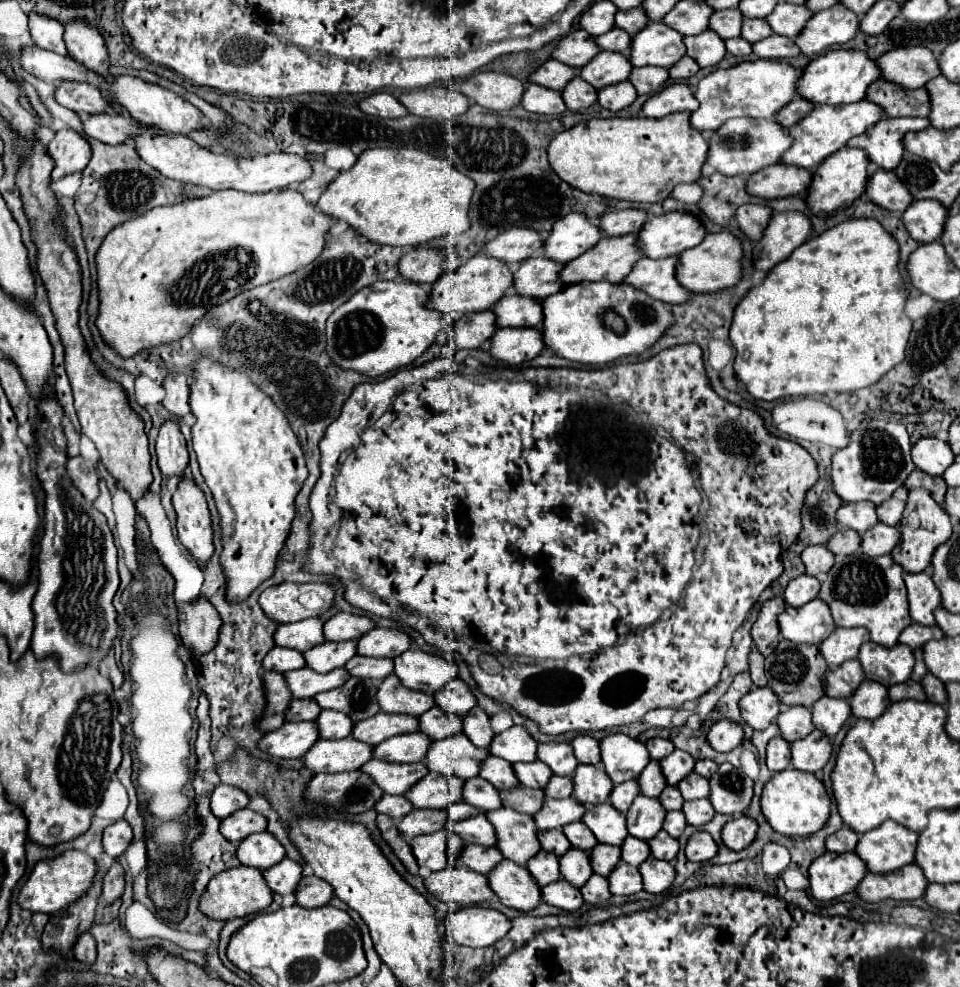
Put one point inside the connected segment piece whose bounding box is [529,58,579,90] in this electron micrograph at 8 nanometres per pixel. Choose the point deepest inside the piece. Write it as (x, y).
(553, 74)

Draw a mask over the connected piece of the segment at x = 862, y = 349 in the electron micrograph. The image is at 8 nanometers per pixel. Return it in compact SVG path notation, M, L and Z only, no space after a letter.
M853 218L853 220L845 220L845 222L837 224L835 228L827 230L819 236L809 238L805 244L795 248L787 260L783 260L781 264L775 264L769 270L769 274L765 276L765 280L759 286L753 286L745 294L745 298L737 304L735 316L731 322L729 338L737 352L733 370L735 370L735 376L743 382L745 390L755 400L777 400L777 398L785 398L785 396L813 396L813 394L827 394L827 392L855 392L859 388L875 384L891 368L895 368L905 358L905 346L907 346L909 332L911 332L911 320L903 312L903 306L907 300L907 290L903 286L897 262L899 262L899 246L891 238L891 234L885 232L883 226L873 218Z

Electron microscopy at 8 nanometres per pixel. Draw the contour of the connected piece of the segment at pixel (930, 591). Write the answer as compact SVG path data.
M905 572L905 584L909 592L909 612L911 618L919 624L935 624L935 608L941 606L941 594L935 588L933 576L929 572Z

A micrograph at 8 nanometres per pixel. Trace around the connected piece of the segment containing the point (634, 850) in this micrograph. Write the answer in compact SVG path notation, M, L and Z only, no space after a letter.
M627 836L621 850L623 850L621 858L631 866L641 866L651 856L649 844L645 840L637 840L635 836Z

